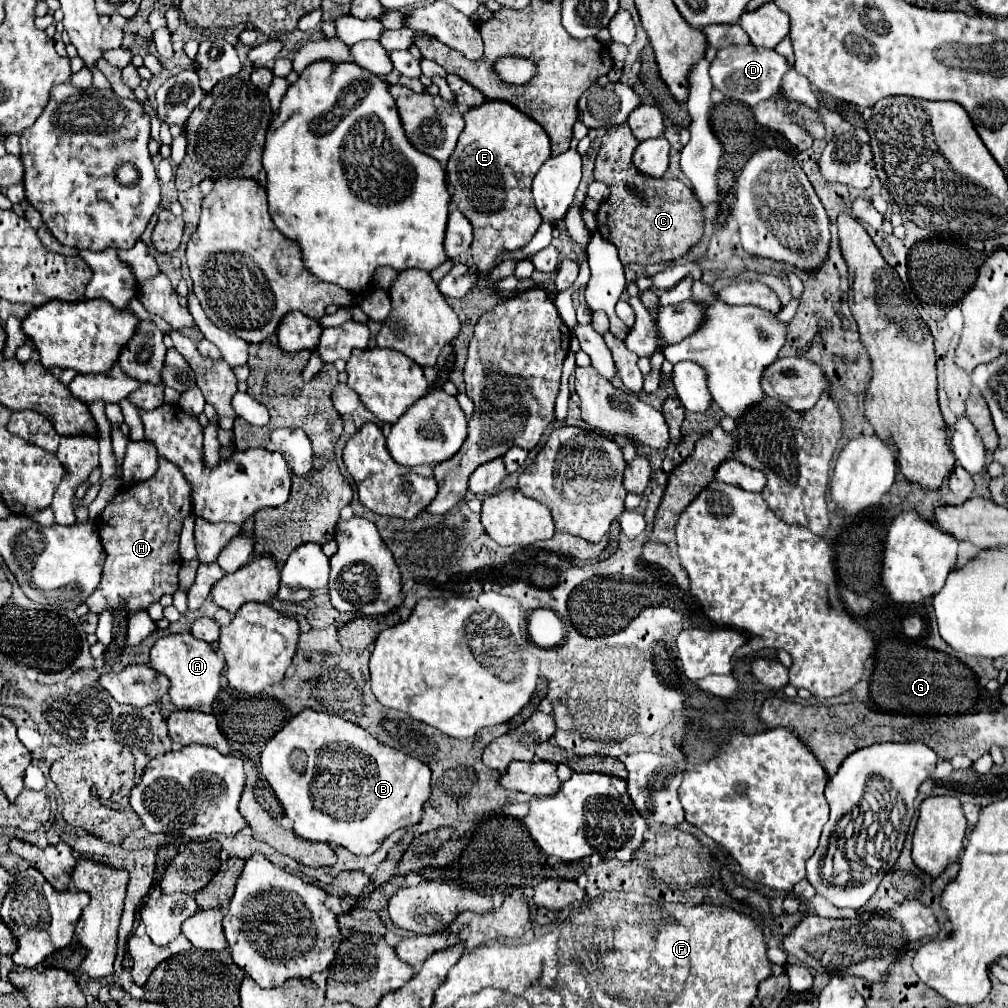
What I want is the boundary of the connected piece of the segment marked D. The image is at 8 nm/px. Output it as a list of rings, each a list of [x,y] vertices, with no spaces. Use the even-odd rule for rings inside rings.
[[[726,46],[716,52],[716,58],[710,64],[710,78],[716,90],[732,100],[740,100],[748,106],[756,106],[762,100],[772,98],[778,92],[780,80],[786,74],[788,64],[786,58],[776,50],[768,50],[764,46]]]

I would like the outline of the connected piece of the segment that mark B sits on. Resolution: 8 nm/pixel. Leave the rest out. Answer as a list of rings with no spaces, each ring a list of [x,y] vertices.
[[[312,708],[294,716],[270,742],[266,742],[260,756],[260,770],[282,802],[284,814],[294,820],[294,832],[300,838],[334,842],[362,856],[376,852],[398,828],[418,824],[424,802],[430,798],[430,770],[424,762],[380,744],[364,728],[340,716],[314,712]]]

